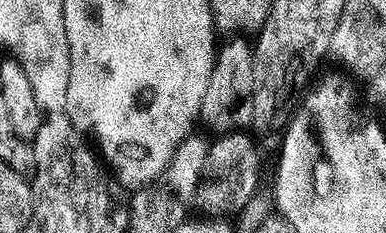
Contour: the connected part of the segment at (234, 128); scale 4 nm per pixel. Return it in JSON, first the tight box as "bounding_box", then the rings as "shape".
{"bounding_box":[199,39,253,135],"shape":[[[231,39],[228,41],[231,42],[223,46],[222,49],[220,46],[220,48],[216,50],[215,56],[213,58],[213,66],[211,67],[211,75],[207,79],[207,91],[203,91],[203,103],[201,104],[201,111],[199,114],[200,124],[203,123],[207,128],[214,129],[214,131],[217,132],[217,135],[228,135],[238,131],[245,131],[248,130],[253,123],[253,51],[248,44],[245,46],[244,43],[241,42],[244,40]]]}

